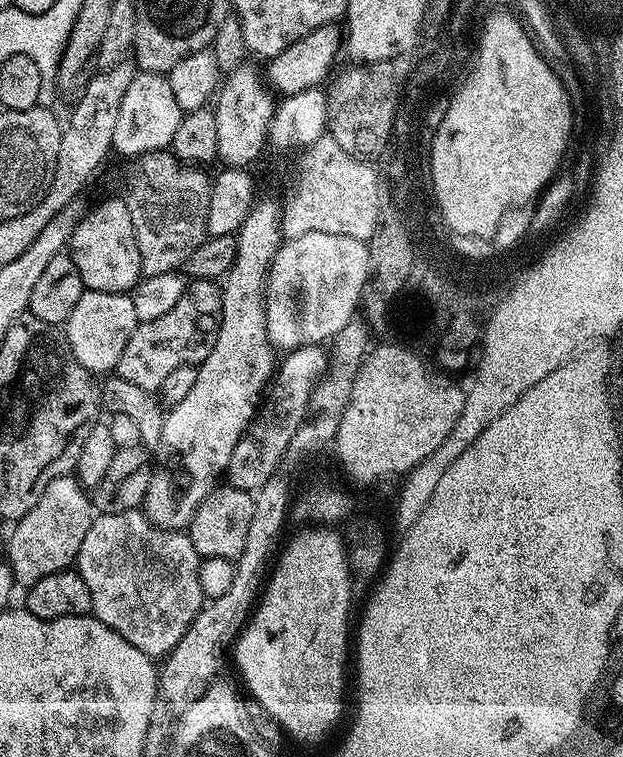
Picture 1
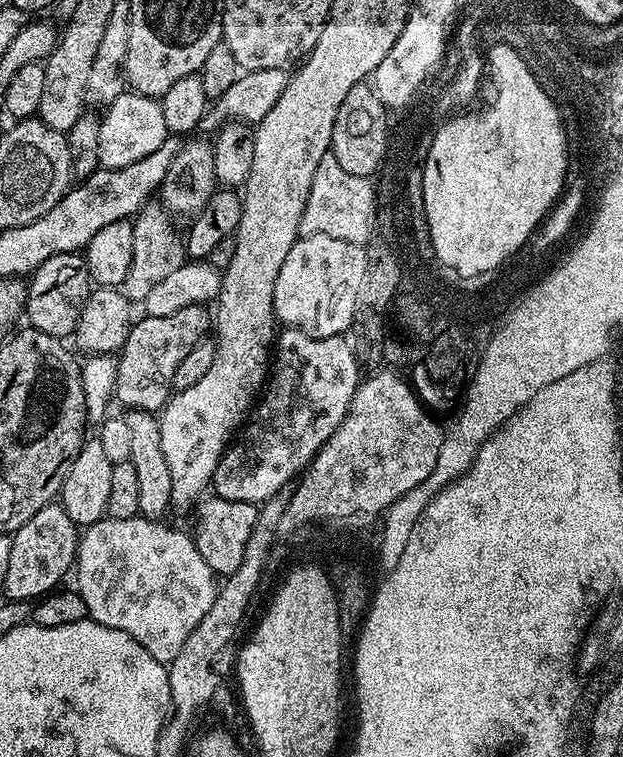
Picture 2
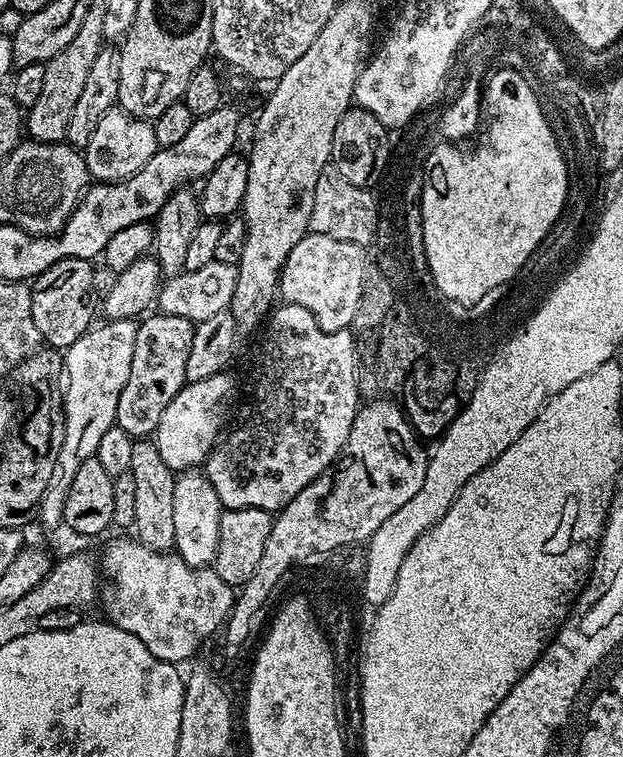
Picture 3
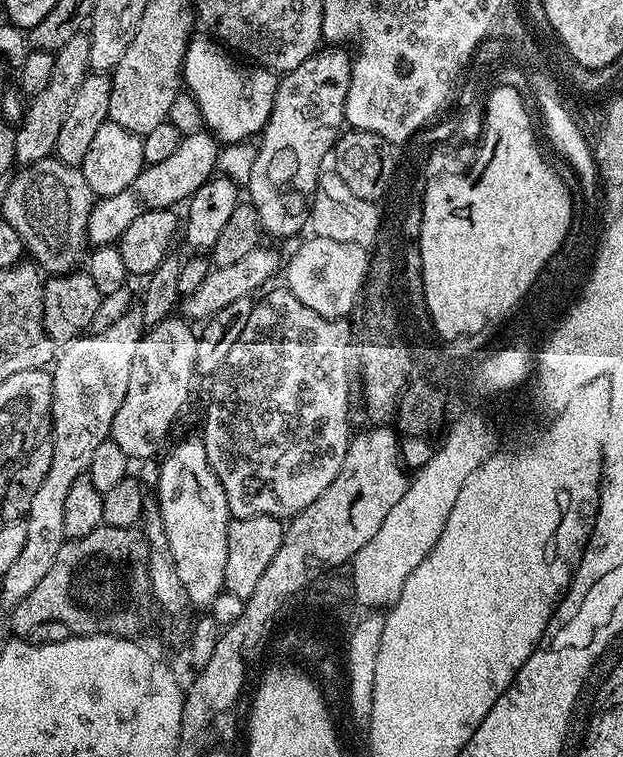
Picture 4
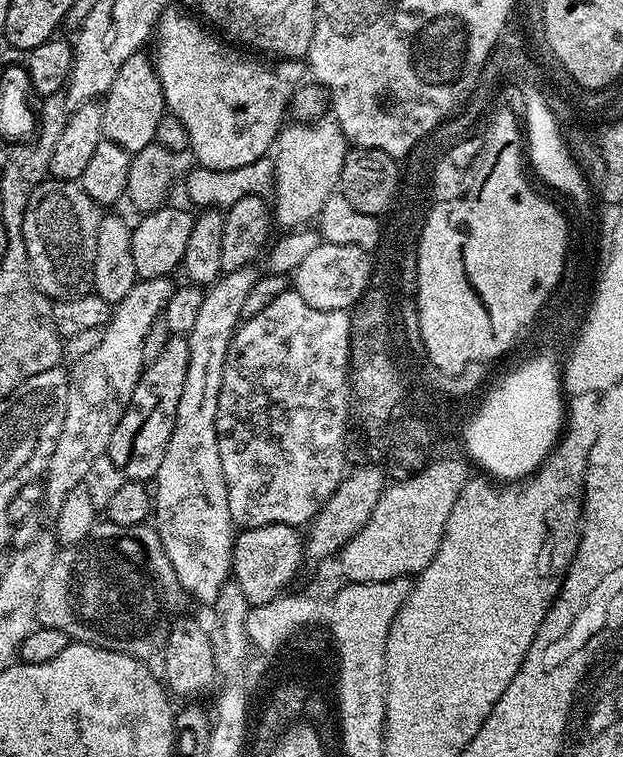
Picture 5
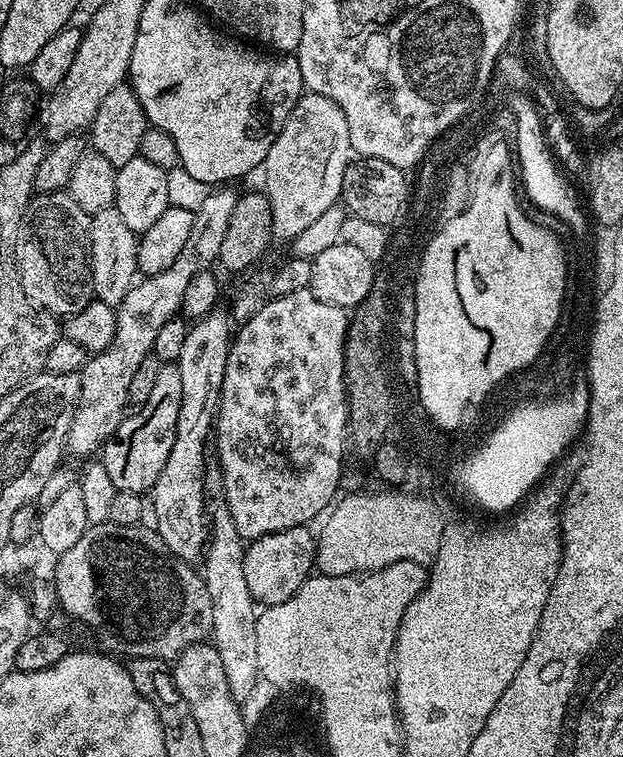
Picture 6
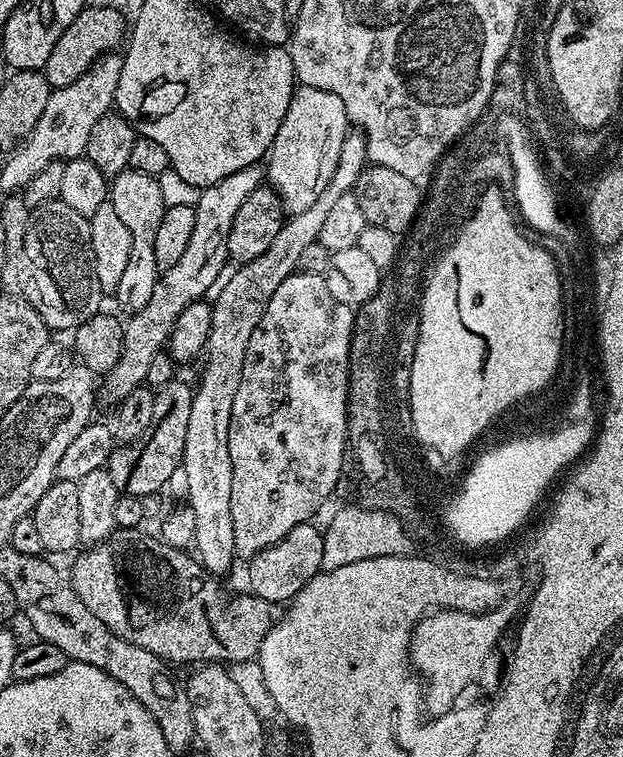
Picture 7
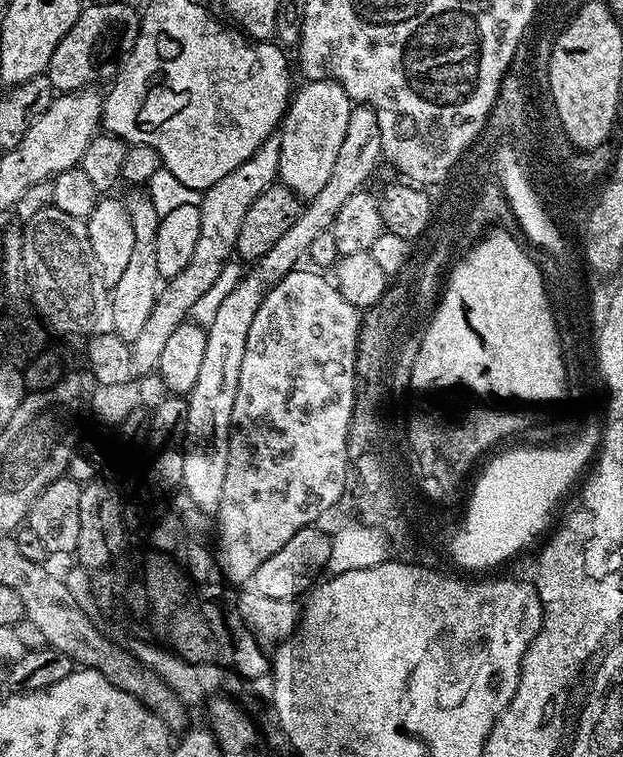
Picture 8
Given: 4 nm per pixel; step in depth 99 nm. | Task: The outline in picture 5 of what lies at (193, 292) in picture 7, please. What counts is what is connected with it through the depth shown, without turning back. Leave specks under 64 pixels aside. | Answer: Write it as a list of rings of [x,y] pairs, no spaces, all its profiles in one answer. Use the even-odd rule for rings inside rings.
[[[166,276],[149,280],[137,279],[130,292],[111,309],[108,323],[103,327],[104,337],[100,345],[95,350],[90,350],[90,354],[85,354],[83,358],[71,361],[66,394],[66,422],[62,422],[62,434],[58,434],[58,446],[54,446],[54,454],[50,454],[48,471],[42,480],[43,507],[46,512],[48,508],[49,517],[56,517],[58,509],[62,507],[62,502],[66,499],[66,494],[70,494],[70,490],[83,485],[86,473],[90,470],[90,462],[107,453],[110,438],[122,414],[128,409],[130,398],[134,394],[134,386],[138,386],[138,378],[144,371],[142,342],[146,342],[146,333],[149,332],[150,326],[154,326],[154,318],[162,315],[166,302],[172,296],[173,287],[173,281]]]

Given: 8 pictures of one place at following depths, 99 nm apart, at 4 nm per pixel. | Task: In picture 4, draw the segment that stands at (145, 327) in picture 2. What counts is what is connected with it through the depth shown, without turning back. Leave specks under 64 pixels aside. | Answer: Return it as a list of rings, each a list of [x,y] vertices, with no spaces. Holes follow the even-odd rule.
[[[169,318],[163,320],[158,324],[151,325],[145,331],[144,337],[138,342],[138,354],[134,354],[134,366],[130,370],[130,386],[126,390],[126,398],[122,402],[122,406],[118,406],[118,414],[114,414],[114,422],[112,423],[112,431],[110,433],[110,438],[114,442],[118,442],[118,446],[122,449],[122,454],[128,456],[129,461],[136,462],[136,460],[148,460],[160,447],[164,444],[164,439],[168,436],[168,431],[172,428],[172,423],[180,416],[180,411],[188,404],[188,395],[192,392],[192,383],[198,380],[198,373],[196,371],[196,359],[198,358],[198,342],[196,341],[197,333],[194,331],[193,325],[189,323],[187,319],[179,318]]]

